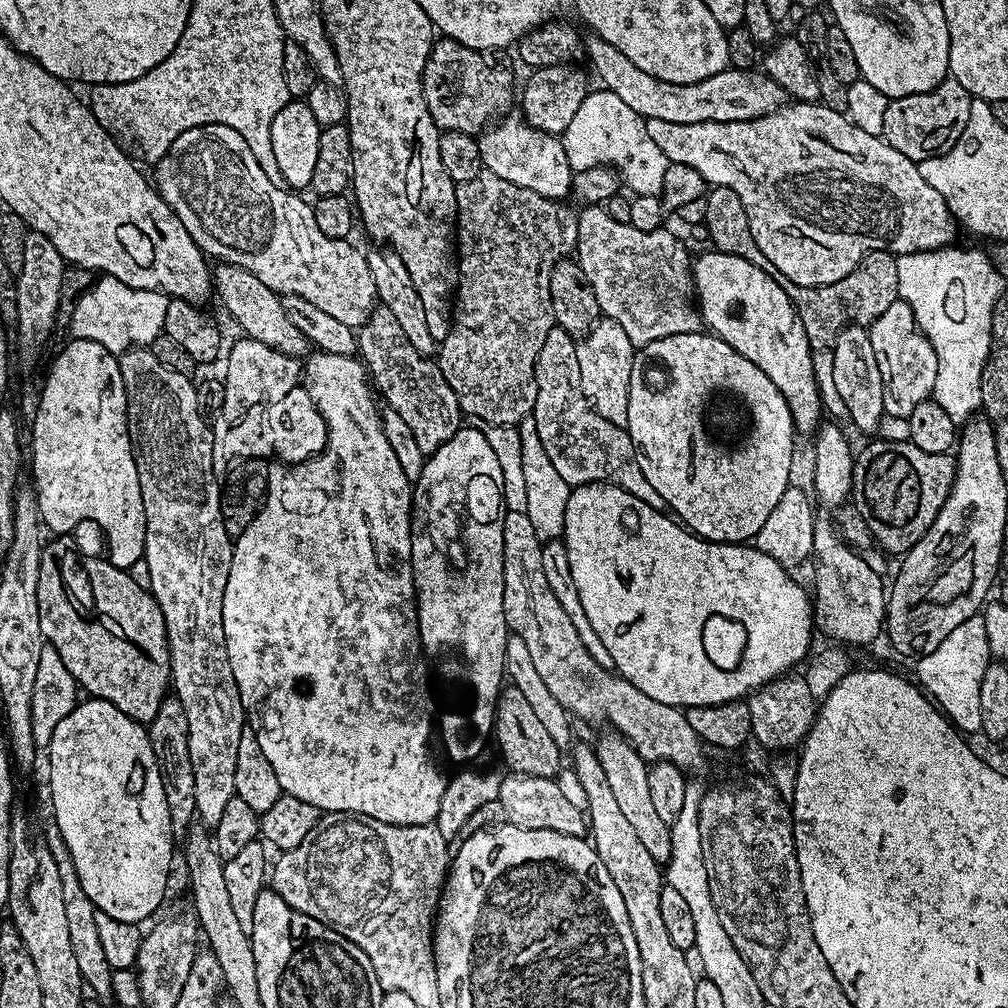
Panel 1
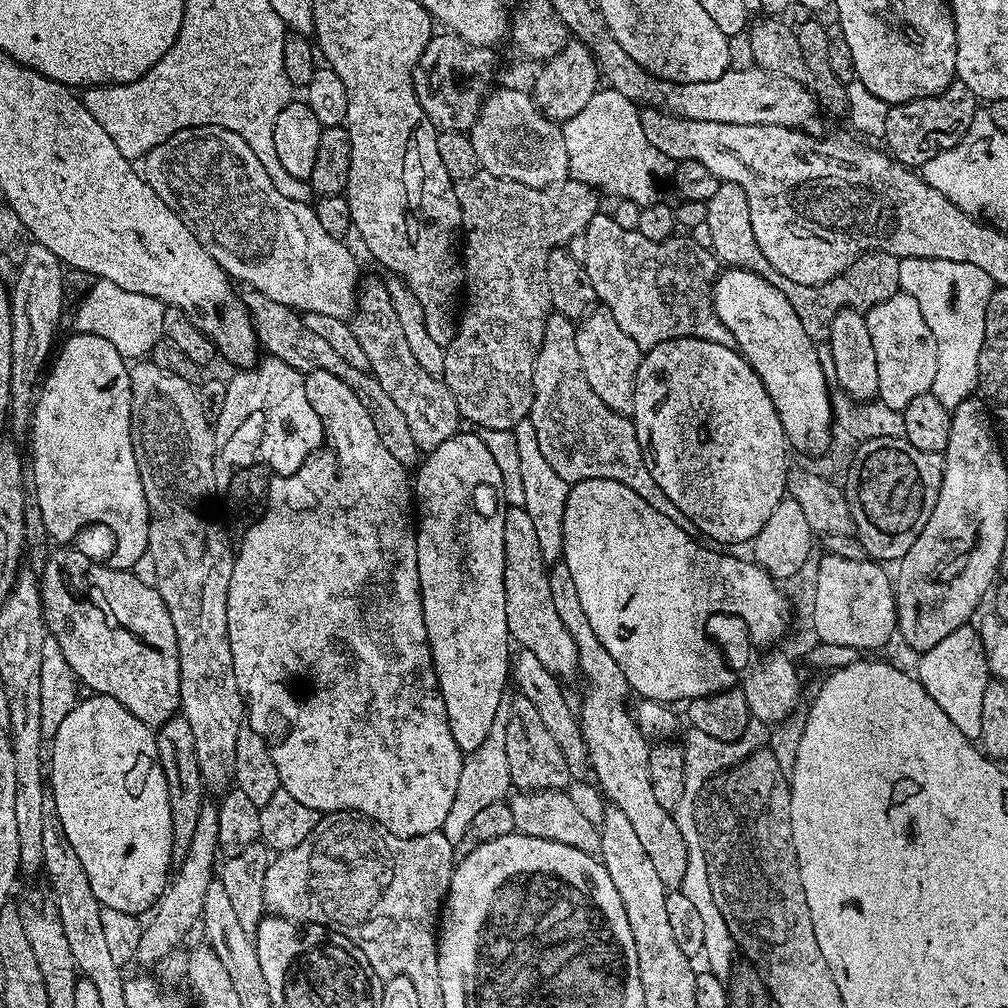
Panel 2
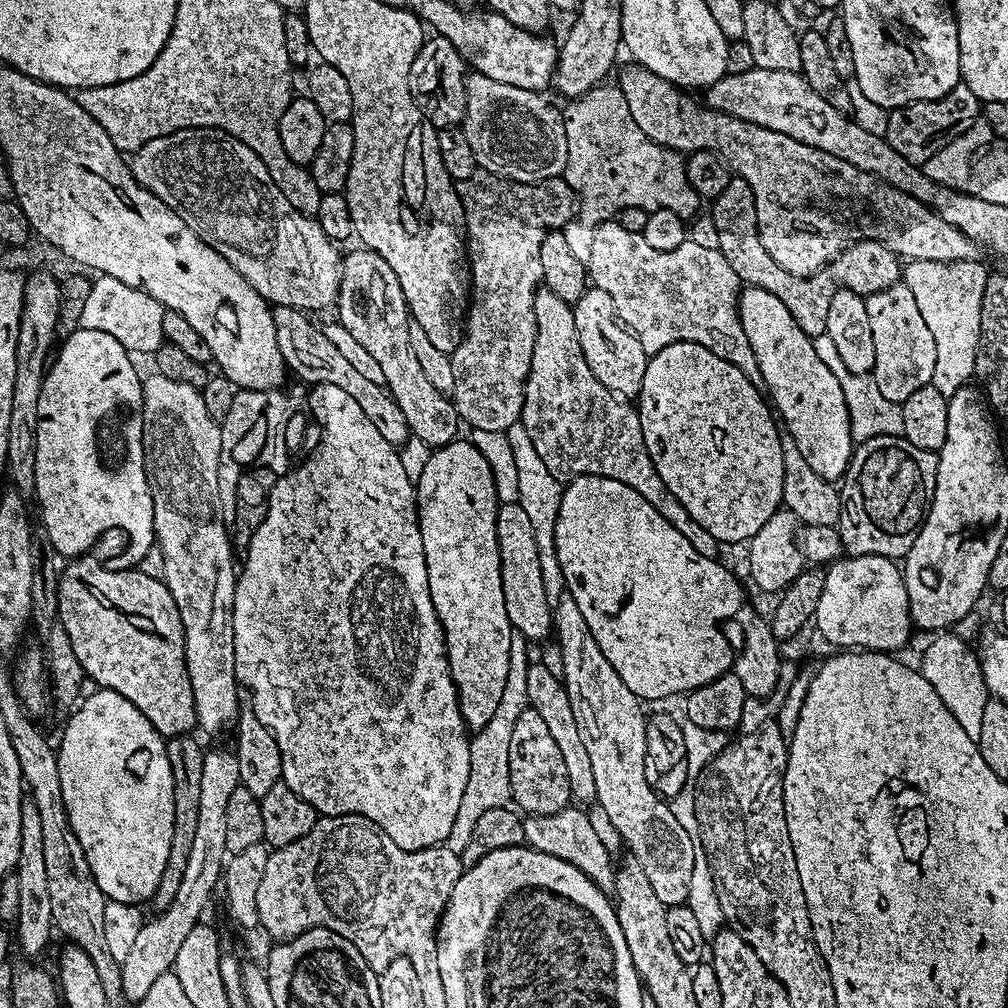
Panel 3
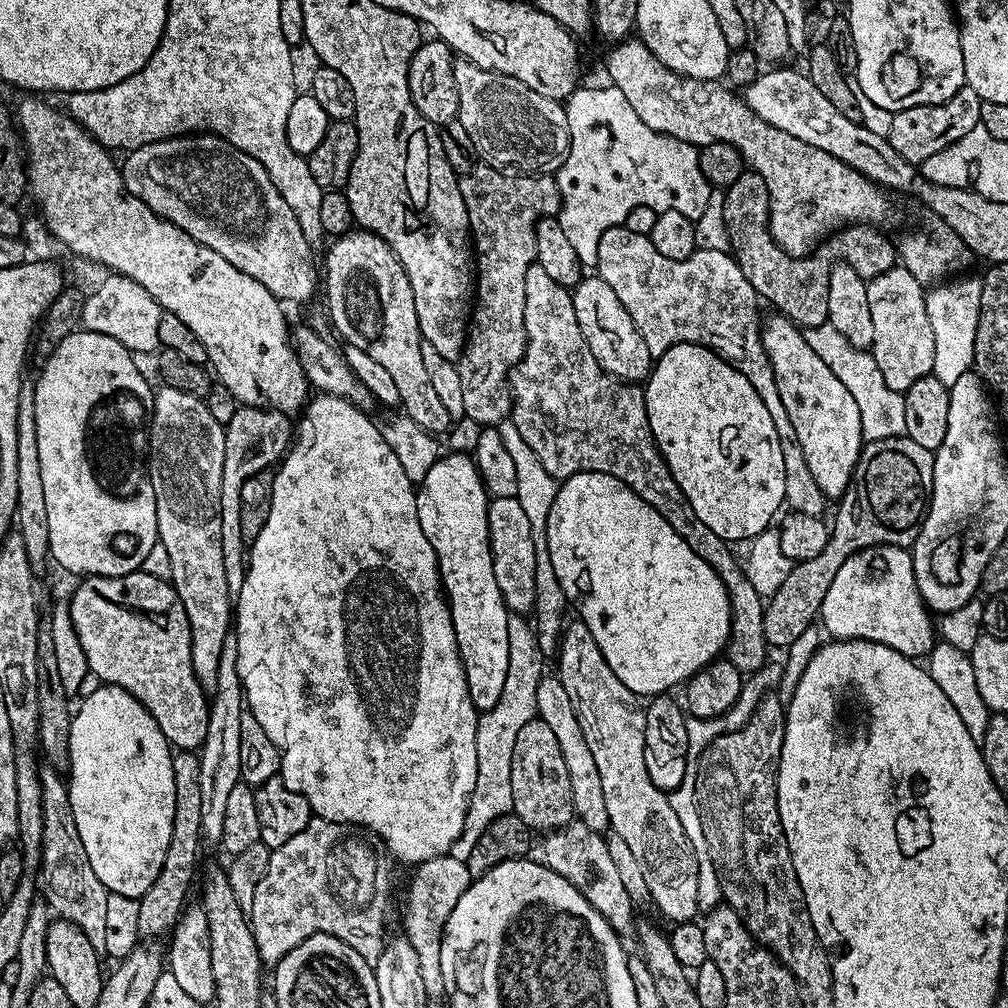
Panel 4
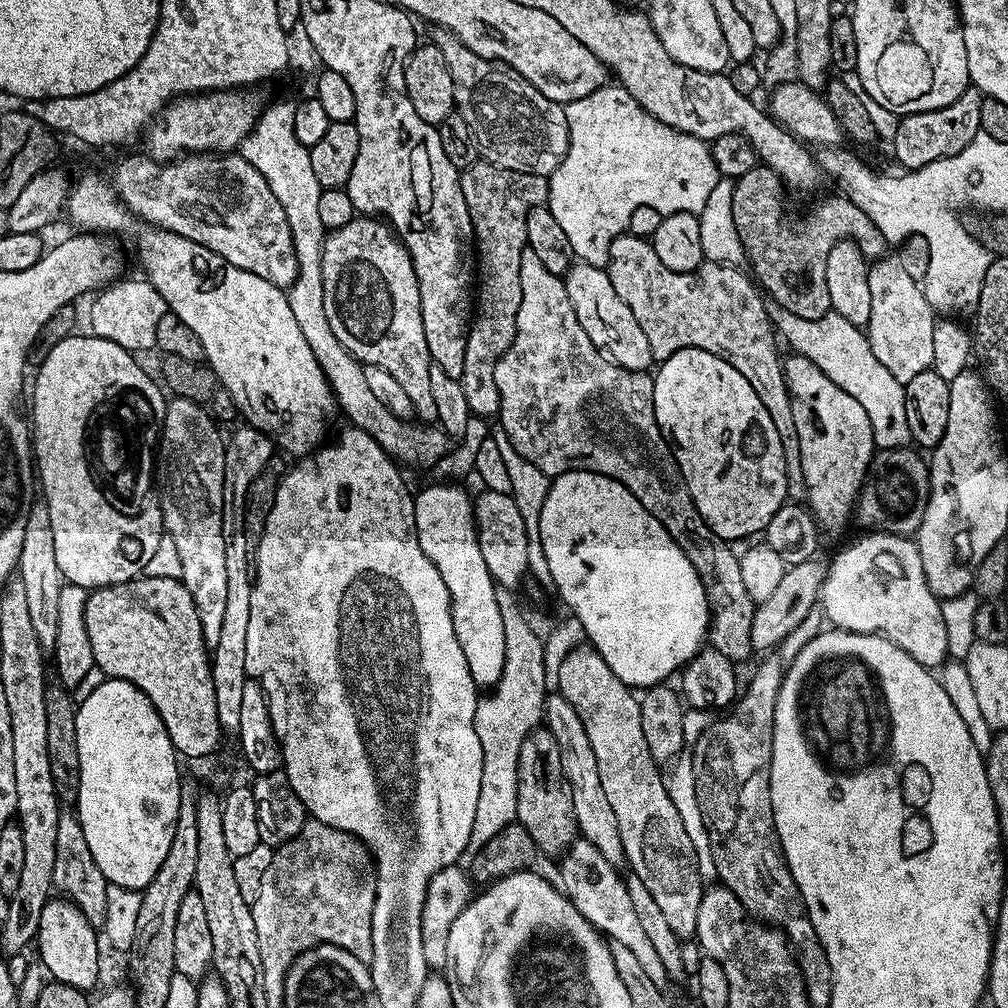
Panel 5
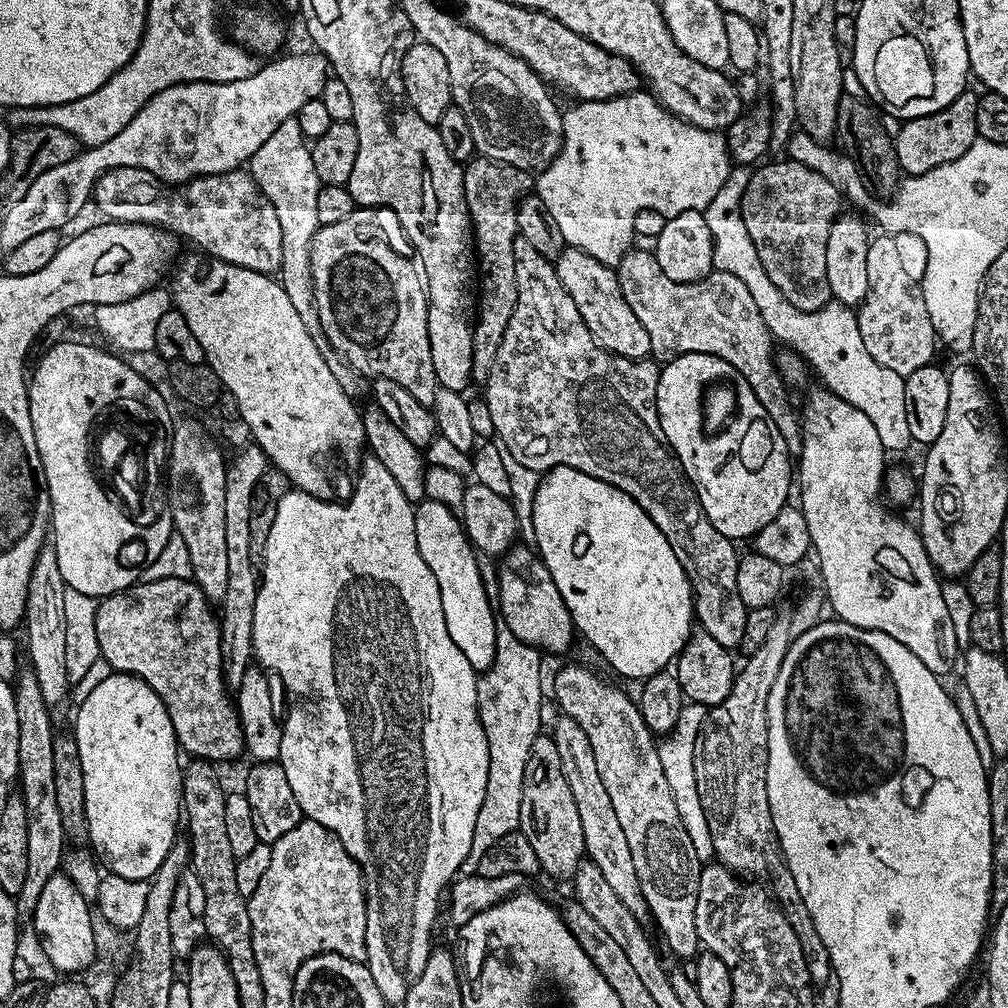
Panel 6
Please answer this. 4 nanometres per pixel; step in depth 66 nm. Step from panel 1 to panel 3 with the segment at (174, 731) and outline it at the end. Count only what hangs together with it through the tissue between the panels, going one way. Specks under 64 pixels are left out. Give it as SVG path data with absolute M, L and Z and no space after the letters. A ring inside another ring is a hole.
M195 735L174 736L167 741L170 770L174 774L174 834L170 838L170 858L166 858L166 870L162 870L162 878L158 882L158 890L151 898L151 907L157 913L164 912L170 902L174 902L174 894L178 894L178 886L182 883L182 874L186 871L186 858L190 858L190 849L194 843L194 833L198 822L198 802L202 791L202 762L205 749L195 740Z

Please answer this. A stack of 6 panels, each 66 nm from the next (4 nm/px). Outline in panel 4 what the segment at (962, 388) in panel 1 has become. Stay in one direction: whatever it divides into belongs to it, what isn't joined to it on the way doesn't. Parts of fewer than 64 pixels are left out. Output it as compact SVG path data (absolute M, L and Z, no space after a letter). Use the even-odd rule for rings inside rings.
M964 276L961 280L937 283L927 289L924 301L926 314L930 318L930 330L934 330L934 366L931 375L938 378L938 382L951 385L962 378L962 374L973 371L976 358L976 331L980 321L980 295L982 294L982 280L977 276Z

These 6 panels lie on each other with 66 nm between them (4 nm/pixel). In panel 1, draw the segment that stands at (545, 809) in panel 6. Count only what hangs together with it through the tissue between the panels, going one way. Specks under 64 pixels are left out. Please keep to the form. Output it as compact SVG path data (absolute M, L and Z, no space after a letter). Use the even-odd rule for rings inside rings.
M511 686L501 687L500 695L496 697L496 719L494 721L494 744L500 747L504 755L503 767L509 773L524 772L528 776L557 777L562 767L562 749L549 732L542 727L542 721L534 715L522 690Z

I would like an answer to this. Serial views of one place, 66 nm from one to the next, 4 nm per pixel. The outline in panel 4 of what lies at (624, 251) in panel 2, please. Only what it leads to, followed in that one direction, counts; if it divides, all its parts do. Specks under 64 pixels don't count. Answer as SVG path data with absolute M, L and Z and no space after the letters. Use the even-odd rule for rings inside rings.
M621 226L602 234L594 268L606 286L618 294L626 314L634 318L634 326L638 326L638 334L642 334L642 342L653 358L666 354L670 346L701 344L719 352L736 368L760 368L771 403L780 405L782 397L774 384L774 370L762 346L761 325L758 320L756 324L758 297L735 256L697 248L685 260L666 258L666 254L654 250L651 235L634 234L634 230Z

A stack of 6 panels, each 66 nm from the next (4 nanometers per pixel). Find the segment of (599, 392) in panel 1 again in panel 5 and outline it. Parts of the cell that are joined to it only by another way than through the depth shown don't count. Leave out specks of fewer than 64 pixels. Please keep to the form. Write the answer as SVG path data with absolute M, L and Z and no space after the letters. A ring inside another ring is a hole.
M573 263L563 277L566 290L570 294L570 302L574 306L574 314L578 314L578 322L582 330L594 342L612 363L619 368L631 372L648 372L654 361L650 354L650 342L646 342L646 334L642 334L642 326L630 314L630 306L618 298L614 286L610 286L610 278L604 268L596 268L593 264Z

